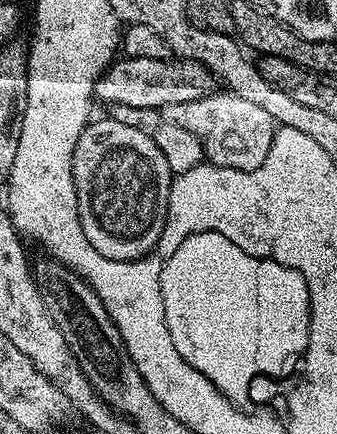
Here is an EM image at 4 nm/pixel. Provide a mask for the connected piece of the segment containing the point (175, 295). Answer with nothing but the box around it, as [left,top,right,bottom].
[159,227,312,410]

